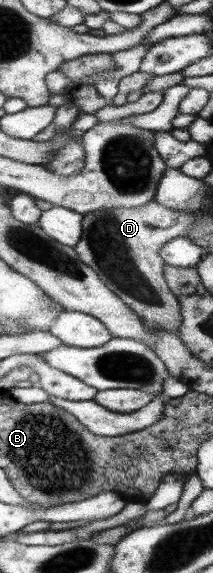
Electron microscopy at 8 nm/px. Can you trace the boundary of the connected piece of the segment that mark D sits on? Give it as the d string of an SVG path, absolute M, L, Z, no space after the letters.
M154 199L138 207L110 207L94 210L84 214L83 217L82 237L74 247L82 263L91 267L96 275L104 280L106 287L120 296L120 299L131 307L132 312L139 318L147 320L160 329L166 329L166 332L178 334L178 329L183 322L180 300L172 293L164 277L165 261L160 257L160 248L176 236L186 236L192 219L196 219L196 214L186 214L186 212L168 208Z

